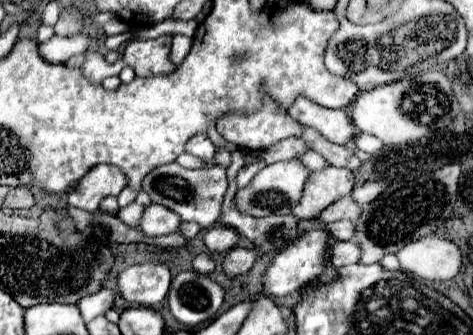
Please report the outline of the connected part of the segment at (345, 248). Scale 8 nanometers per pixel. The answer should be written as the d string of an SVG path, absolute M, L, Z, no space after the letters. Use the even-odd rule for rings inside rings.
M340 239L338 243L334 243L332 247L332 265L336 269L344 267L344 265L352 265L360 261L360 245L356 241L349 241L351 239Z

